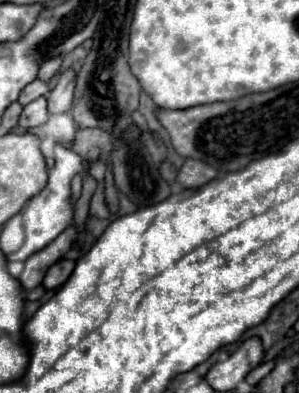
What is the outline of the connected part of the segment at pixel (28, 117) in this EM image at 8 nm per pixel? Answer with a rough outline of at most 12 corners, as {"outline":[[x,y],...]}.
{"outline":[[46,100],[24,106],[18,126],[30,130],[48,120]]}

